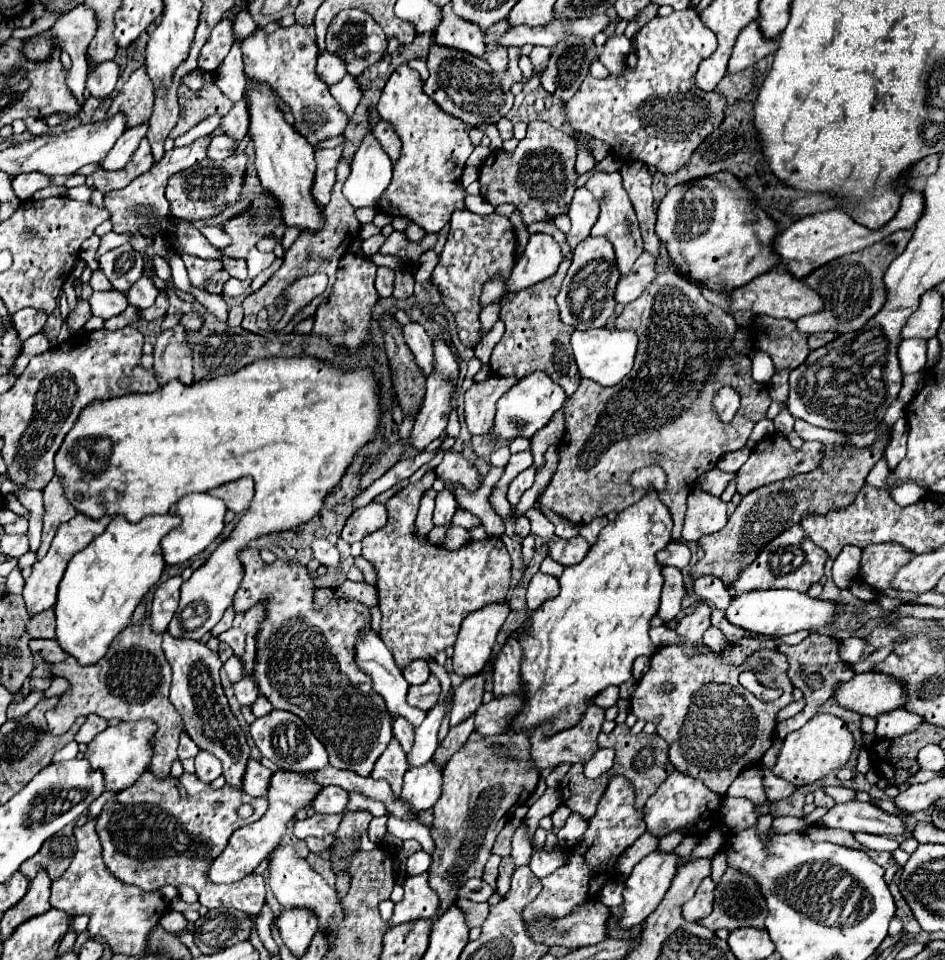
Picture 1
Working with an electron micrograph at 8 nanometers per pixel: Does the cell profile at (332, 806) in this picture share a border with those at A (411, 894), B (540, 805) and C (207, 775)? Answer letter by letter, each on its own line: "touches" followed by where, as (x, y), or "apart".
A: apart
B: apart
C: apart

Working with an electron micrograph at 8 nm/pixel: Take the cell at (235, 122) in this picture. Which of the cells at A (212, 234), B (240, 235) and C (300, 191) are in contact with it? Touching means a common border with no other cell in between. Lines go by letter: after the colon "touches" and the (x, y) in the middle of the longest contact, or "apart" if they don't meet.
A: apart
B: apart
C: touches (248, 112)

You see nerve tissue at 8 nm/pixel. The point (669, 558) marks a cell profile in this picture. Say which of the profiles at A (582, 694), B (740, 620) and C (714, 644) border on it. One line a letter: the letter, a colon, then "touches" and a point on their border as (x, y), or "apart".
A: touches (657, 554)
B: apart
C: apart

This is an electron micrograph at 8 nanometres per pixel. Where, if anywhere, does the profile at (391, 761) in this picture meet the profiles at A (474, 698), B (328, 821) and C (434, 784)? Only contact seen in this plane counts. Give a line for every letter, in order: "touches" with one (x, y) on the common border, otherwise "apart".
A: apart
B: apart
C: touches (402, 782)

